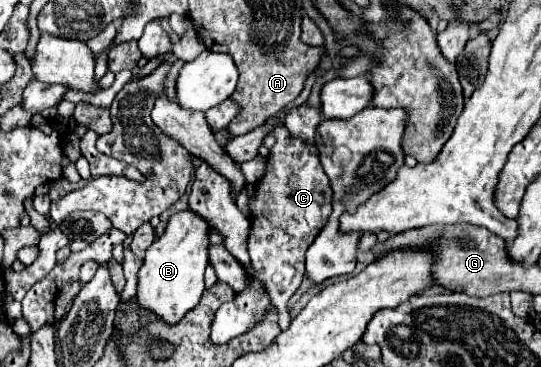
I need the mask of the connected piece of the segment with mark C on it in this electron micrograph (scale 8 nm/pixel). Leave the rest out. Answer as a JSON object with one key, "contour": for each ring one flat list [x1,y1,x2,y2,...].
{"contour":[[285,126,275,128,273,134,277,144,271,148,265,176,257,182,257,194,249,204,249,258,253,276,267,288,273,306,279,308,279,326,285,328,291,322,287,302,305,276,305,252,333,212,333,190,315,146,293,138]]}

